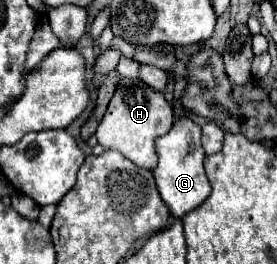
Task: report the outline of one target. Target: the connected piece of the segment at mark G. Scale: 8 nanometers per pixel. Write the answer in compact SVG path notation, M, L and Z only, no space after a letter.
M184 116L174 122L172 130L166 136L156 140L156 152L160 156L160 162L154 168L156 186L162 200L176 218L182 218L186 212L198 208L210 196L210 182L204 172L206 154L200 136L202 136L200 126L196 126L190 118Z

